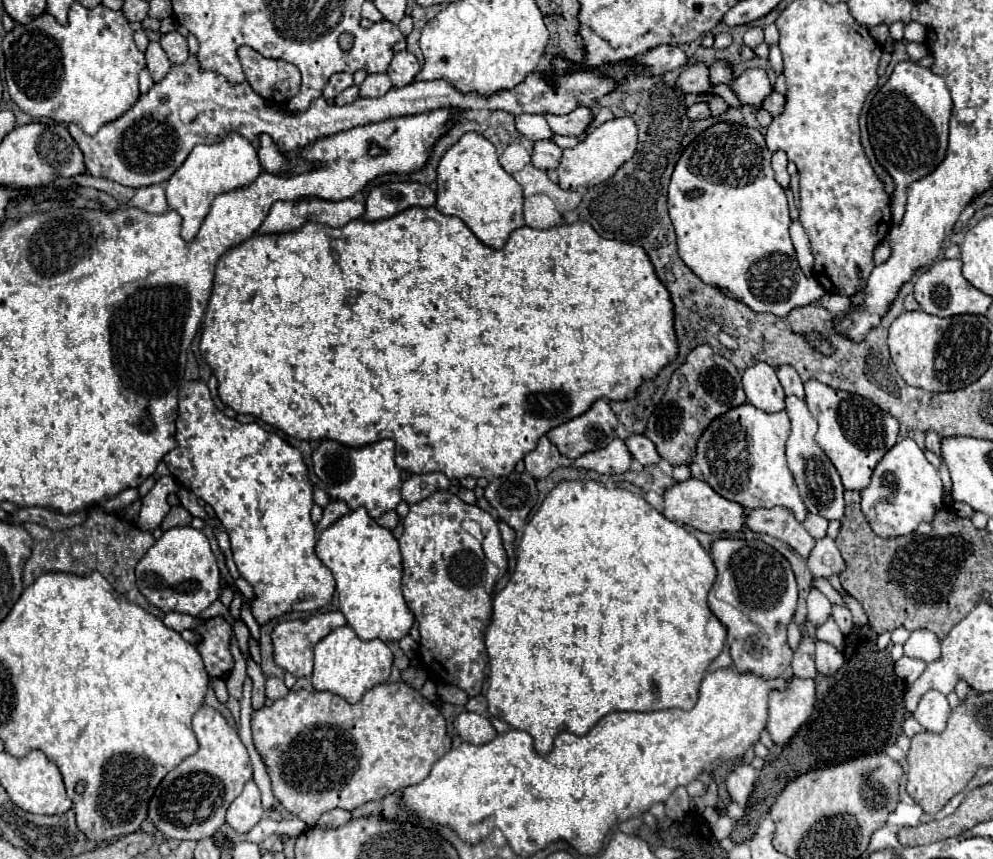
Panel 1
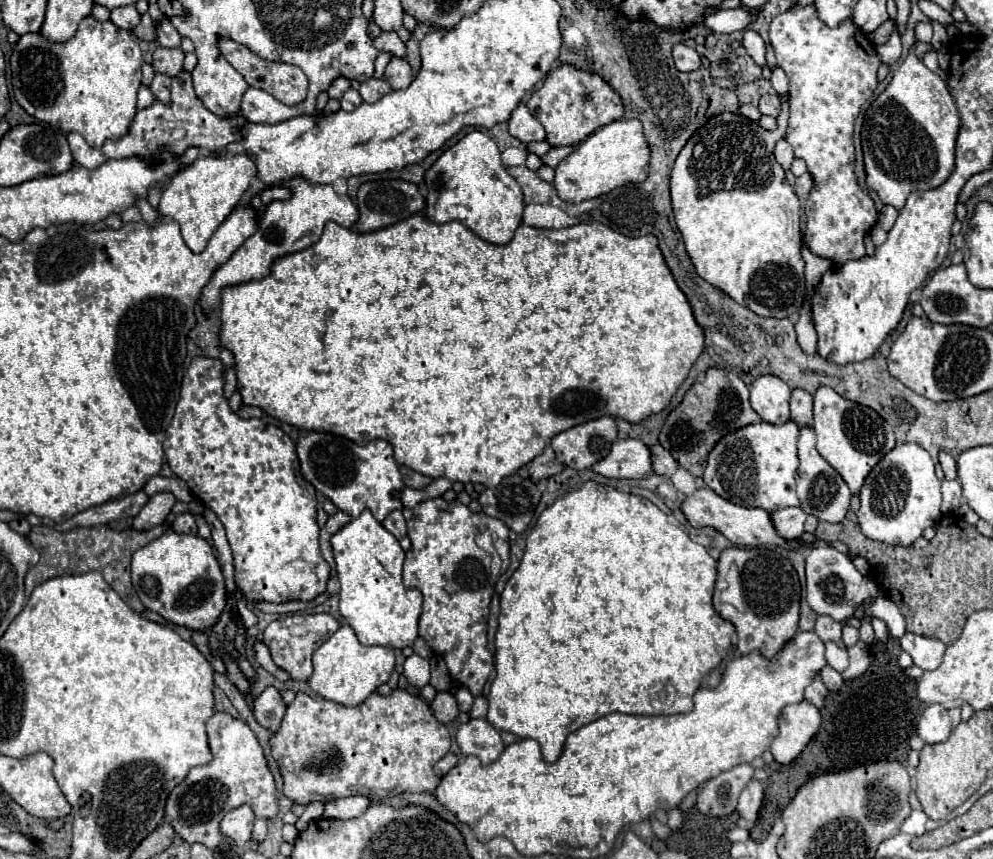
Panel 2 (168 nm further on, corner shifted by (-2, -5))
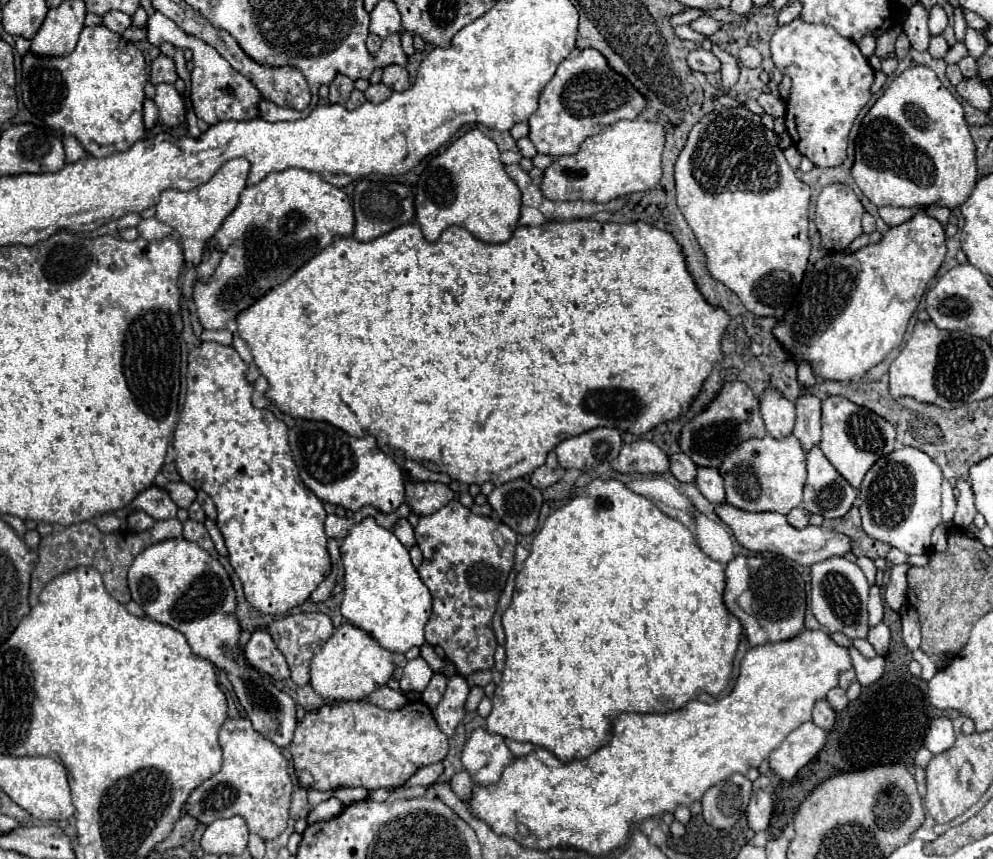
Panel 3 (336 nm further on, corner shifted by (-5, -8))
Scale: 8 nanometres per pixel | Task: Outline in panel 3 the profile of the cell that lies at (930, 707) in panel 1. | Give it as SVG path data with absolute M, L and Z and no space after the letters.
M938 717L936 721L932 721L932 725L928 729L924 747L932 755L940 755L954 745L954 739L956 737L954 737L954 729L952 729L952 721L948 717Z

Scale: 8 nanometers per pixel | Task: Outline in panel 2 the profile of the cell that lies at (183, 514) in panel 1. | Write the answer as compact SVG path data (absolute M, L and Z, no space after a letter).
M177 514L171 526L173 532L185 532L185 534L197 534L197 524L193 514Z

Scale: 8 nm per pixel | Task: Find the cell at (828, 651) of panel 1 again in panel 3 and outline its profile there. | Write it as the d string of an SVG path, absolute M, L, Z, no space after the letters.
M840 687L832 689L832 691L828 693L828 703L830 703L830 707L832 707L834 711L842 711L842 709L846 709L846 705L848 705L846 691L840 689Z

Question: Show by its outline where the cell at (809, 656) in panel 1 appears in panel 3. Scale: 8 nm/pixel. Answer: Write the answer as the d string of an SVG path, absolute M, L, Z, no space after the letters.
M818 701L812 713L812 721L822 727L826 733L830 733L834 729L834 721L836 721L836 713L832 711L832 707L828 705L828 701Z

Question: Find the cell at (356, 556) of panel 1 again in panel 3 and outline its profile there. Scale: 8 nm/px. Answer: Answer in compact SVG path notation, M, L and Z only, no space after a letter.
M366 517L350 529L340 553L344 561L342 615L352 625L368 631L388 651L406 653L410 647L422 647L426 643L424 625L432 613L432 597L398 537L380 527L374 517Z

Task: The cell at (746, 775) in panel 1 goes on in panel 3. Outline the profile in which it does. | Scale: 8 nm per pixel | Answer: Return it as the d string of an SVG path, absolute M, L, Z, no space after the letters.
M758 791L752 795L748 805L748 825L752 831L764 831L768 829L770 815L772 815L774 803L772 803L772 791Z

